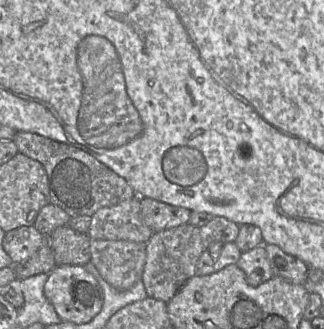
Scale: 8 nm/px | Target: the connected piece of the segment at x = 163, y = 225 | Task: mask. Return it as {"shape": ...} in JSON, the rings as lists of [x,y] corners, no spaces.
{"shape":[[[141,197],[141,215],[144,222],[154,231],[177,227],[189,222],[191,211],[152,198]]]}

